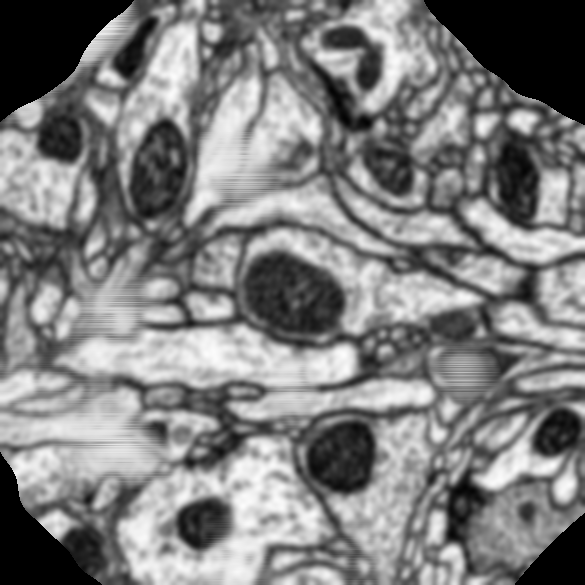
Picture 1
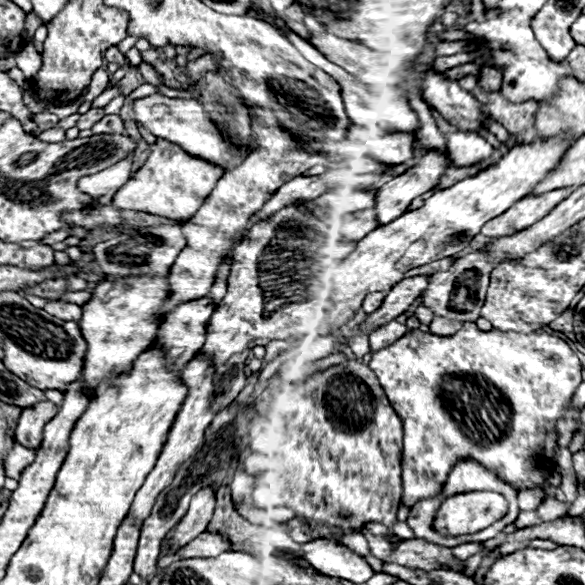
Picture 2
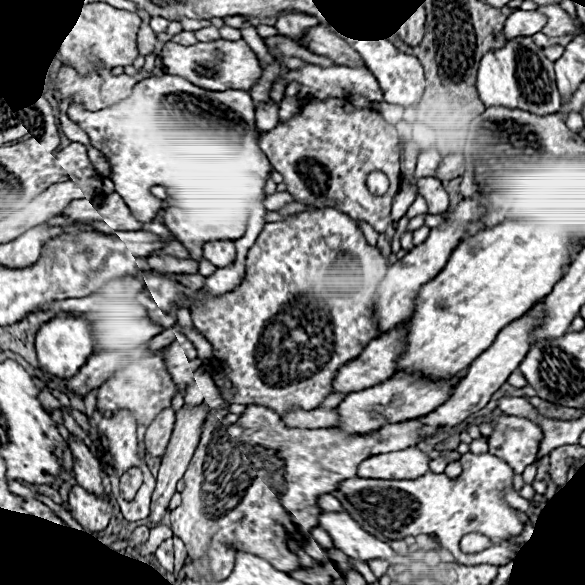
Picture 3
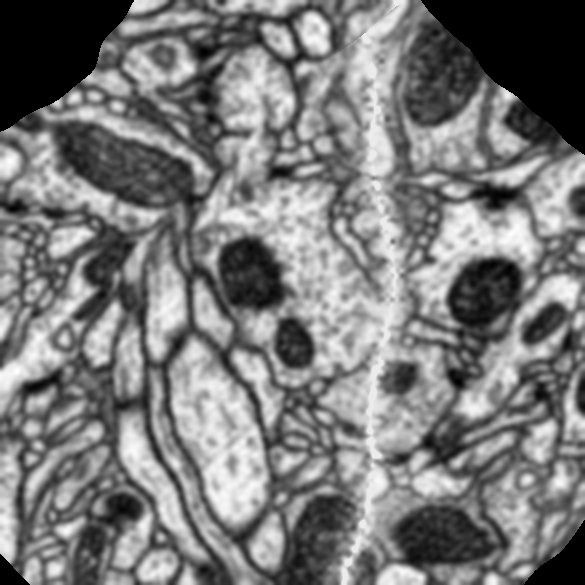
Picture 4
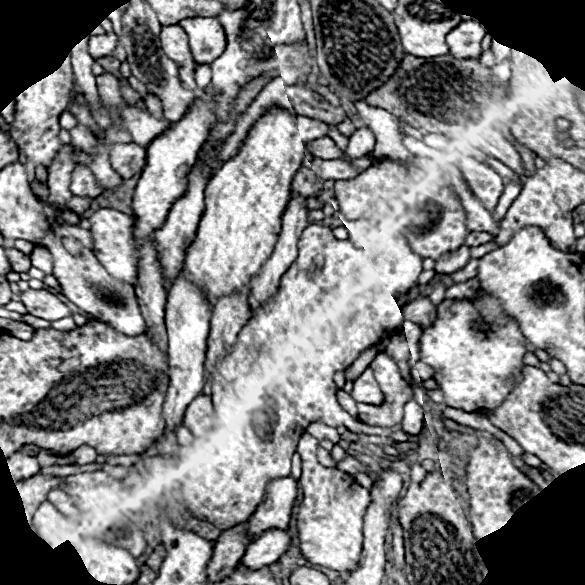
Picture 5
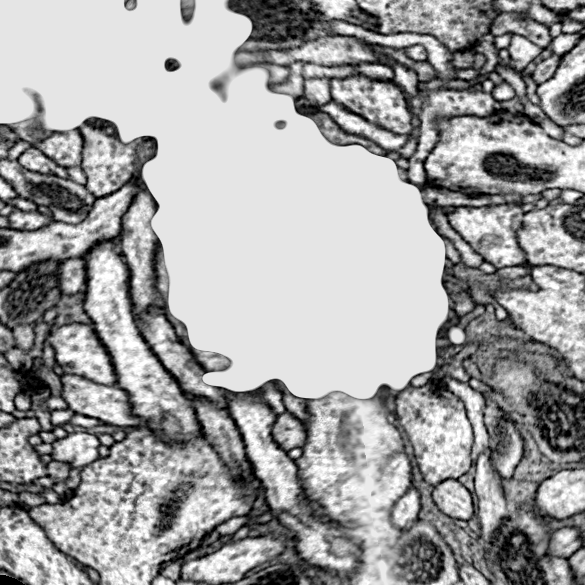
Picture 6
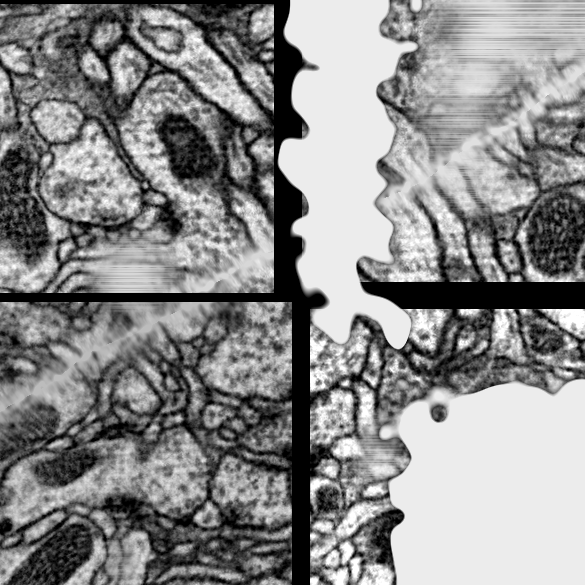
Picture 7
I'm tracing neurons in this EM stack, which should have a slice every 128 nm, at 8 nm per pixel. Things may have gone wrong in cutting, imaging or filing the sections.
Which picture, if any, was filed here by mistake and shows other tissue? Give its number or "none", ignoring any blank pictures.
none

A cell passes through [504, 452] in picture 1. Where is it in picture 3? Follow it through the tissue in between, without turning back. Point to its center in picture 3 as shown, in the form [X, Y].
[520, 72]

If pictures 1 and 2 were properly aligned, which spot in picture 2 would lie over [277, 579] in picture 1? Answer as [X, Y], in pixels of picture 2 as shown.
[486, 499]

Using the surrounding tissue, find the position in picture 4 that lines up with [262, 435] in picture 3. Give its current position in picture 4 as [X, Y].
[166, 226]

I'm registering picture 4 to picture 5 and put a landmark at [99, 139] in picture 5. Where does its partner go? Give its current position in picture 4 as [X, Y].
[68, 448]

